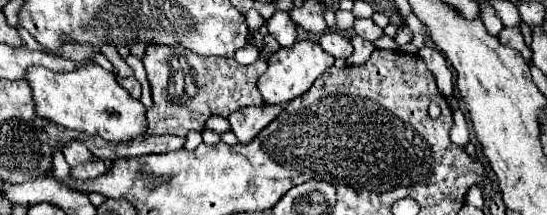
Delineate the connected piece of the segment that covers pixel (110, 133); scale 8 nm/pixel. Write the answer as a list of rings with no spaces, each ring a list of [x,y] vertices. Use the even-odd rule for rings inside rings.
[[[84,64],[74,72],[52,72],[44,66],[30,66],[26,80],[32,86],[38,116],[56,122],[64,128],[98,134],[110,144],[130,142],[138,134],[146,134],[146,108],[140,100],[132,98],[118,82],[116,76],[98,64]]]

